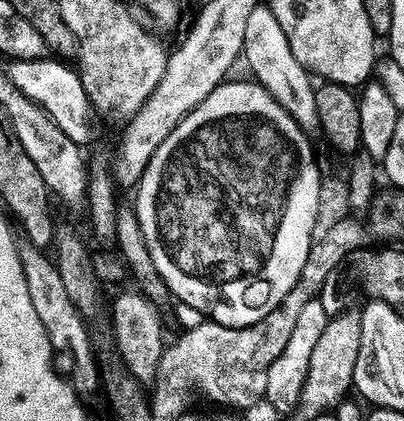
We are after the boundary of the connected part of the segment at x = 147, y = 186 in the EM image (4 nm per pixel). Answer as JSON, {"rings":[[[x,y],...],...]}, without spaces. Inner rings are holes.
{"rings":[[[232,80],[217,86],[174,126],[171,134],[165,138],[154,150],[150,162],[141,174],[136,192],[134,211],[140,229],[144,235],[146,246],[150,250],[150,258],[164,279],[169,293],[177,301],[193,307],[201,312],[204,318],[214,323],[220,323],[226,328],[242,328],[263,320],[268,314],[283,302],[286,294],[298,282],[302,266],[306,263],[306,256],[310,253],[313,240],[311,231],[314,227],[315,216],[318,214],[318,194],[322,173],[316,165],[316,156],[312,153],[312,144],[308,141],[309,133],[301,128],[296,120],[289,114],[274,97],[260,84],[248,80]]]}

